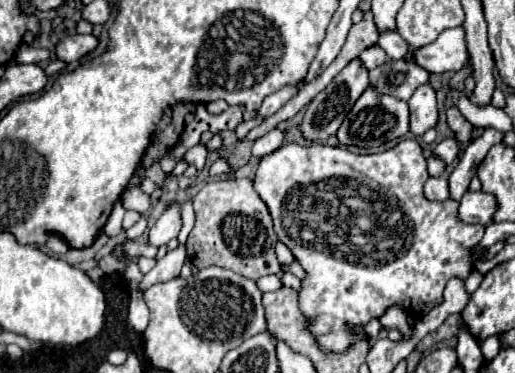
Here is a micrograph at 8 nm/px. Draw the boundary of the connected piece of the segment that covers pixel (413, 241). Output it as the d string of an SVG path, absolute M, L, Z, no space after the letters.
M406 138L406 140L398 142L394 148L386 150L382 154L372 154L372 156L358 156L358 154L344 150L342 146L332 148L332 146L324 146L324 144L312 144L312 146L284 144L276 152L272 152L260 160L260 166L258 166L256 178L254 178L254 188L256 188L258 196L264 200L264 204L268 206L268 212L270 212L272 222L274 222L274 232L278 234L278 240L288 246L288 250L296 256L296 260L300 262L300 266L306 272L306 276L302 278L302 288L298 292L298 304L300 304L300 312L306 320L306 326L312 332L320 350L324 350L324 352L348 352L348 348L352 344L360 342L360 332L352 332L352 328L360 326L360 324L368 324L372 318L380 318L394 304L400 304L402 308L410 310L410 314L414 314L414 316L426 314L436 302L442 302L442 292L444 292L446 282L452 276L464 280L472 270L472 260L478 260L482 256L482 252L472 252L472 248L474 248L474 244L480 242L480 238L484 234L484 226L460 222L456 218L458 202L454 202L454 200L444 200L444 202L426 200L422 194L426 180L428 180L426 160L422 156L420 144L412 138Z

